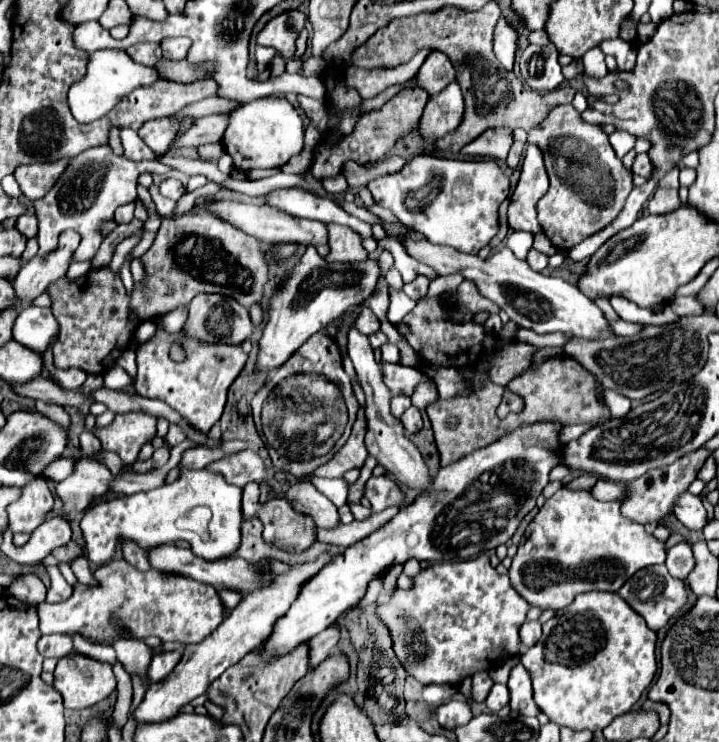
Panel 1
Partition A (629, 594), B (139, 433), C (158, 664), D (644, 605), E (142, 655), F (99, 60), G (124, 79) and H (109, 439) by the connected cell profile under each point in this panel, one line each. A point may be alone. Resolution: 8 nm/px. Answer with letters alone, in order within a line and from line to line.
A D
B H
C
E
F G

